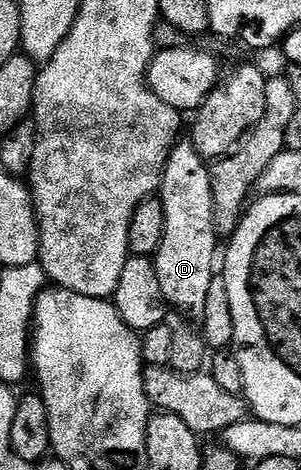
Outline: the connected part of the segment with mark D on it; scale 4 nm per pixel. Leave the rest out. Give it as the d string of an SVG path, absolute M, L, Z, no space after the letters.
M177 141L168 157L158 197L166 212L166 232L154 261L164 301L180 310L207 311L212 294L212 273L218 270L218 239L214 228L212 171L191 141Z

